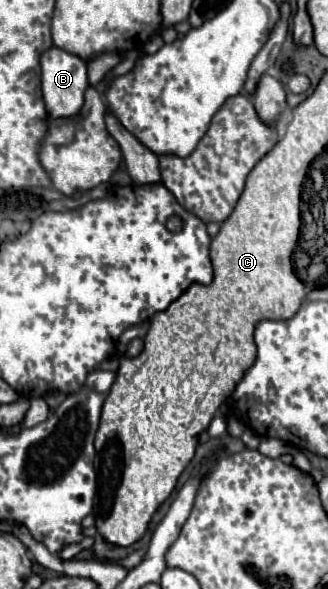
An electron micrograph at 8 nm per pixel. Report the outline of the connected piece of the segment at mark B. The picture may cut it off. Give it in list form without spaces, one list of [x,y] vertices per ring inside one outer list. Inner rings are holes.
[[[57,46],[49,48],[41,56],[41,88],[43,88],[43,100],[45,100],[51,120],[75,116],[75,112],[79,112],[79,108],[83,108],[83,92],[87,86],[89,86],[87,68],[79,56],[67,52],[67,50],[61,50]]]

